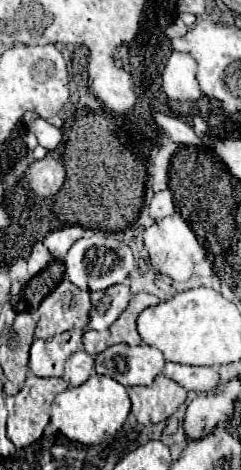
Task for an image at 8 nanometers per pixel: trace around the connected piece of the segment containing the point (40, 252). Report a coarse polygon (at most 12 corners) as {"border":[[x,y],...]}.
{"border":[[38,241],[29,255],[29,275],[37,275],[53,261]]}

